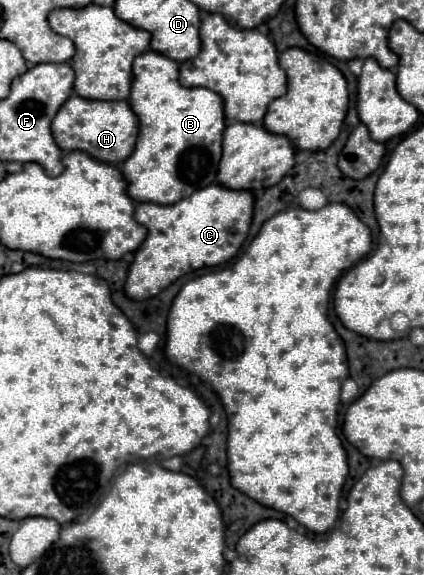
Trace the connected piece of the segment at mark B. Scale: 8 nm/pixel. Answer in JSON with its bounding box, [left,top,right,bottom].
[121,50,225,204]

